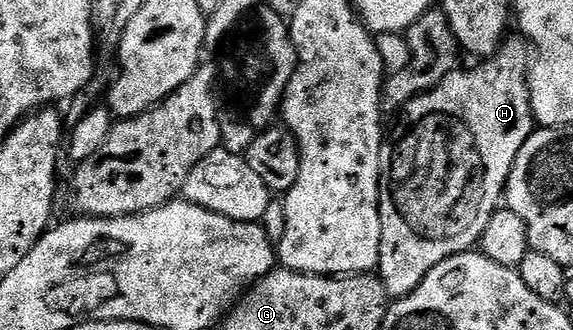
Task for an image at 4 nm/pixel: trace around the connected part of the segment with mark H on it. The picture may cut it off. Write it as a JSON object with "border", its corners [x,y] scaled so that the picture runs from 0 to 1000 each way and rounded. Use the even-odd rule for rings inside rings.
{"border":[[[901,115],[883,118],[874,142],[867,148],[864,167],[841,179],[827,206],[806,203],[803,212],[792,212],[766,248],[749,279],[731,285],[710,309],[703,336],[698,342],[700,367],[686,388],[686,403],[677,403],[675,433],[665,452],[665,573],[661,576],[661,648],[665,652],[665,797],[661,803],[661,833],[665,852],[672,858],[672,879],[681,900],[698,903],[717,891],[731,855],[766,794],[773,794],[784,776],[792,776],[803,764],[817,764],[838,730],[843,697],[850,697],[850,673],[876,627],[881,564],[888,555],[888,530],[895,512],[899,479],[906,455],[913,455],[913,430],[934,394],[934,367],[930,358],[930,324],[923,306],[923,209],[927,203],[927,145],[914,118]]]}

